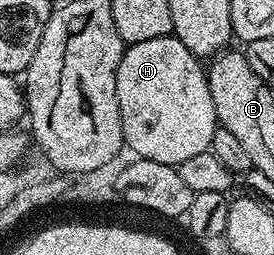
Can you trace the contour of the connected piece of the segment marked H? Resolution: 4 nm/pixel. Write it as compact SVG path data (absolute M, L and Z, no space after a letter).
M175 35L154 37L151 41L138 41L125 46L116 74L116 96L122 117L124 141L127 150L133 151L133 156L162 161L176 168L182 161L211 148L218 124L214 97L210 97L208 73L201 60L190 53L190 49L186 49L186 45L182 45L182 41L178 41Z

